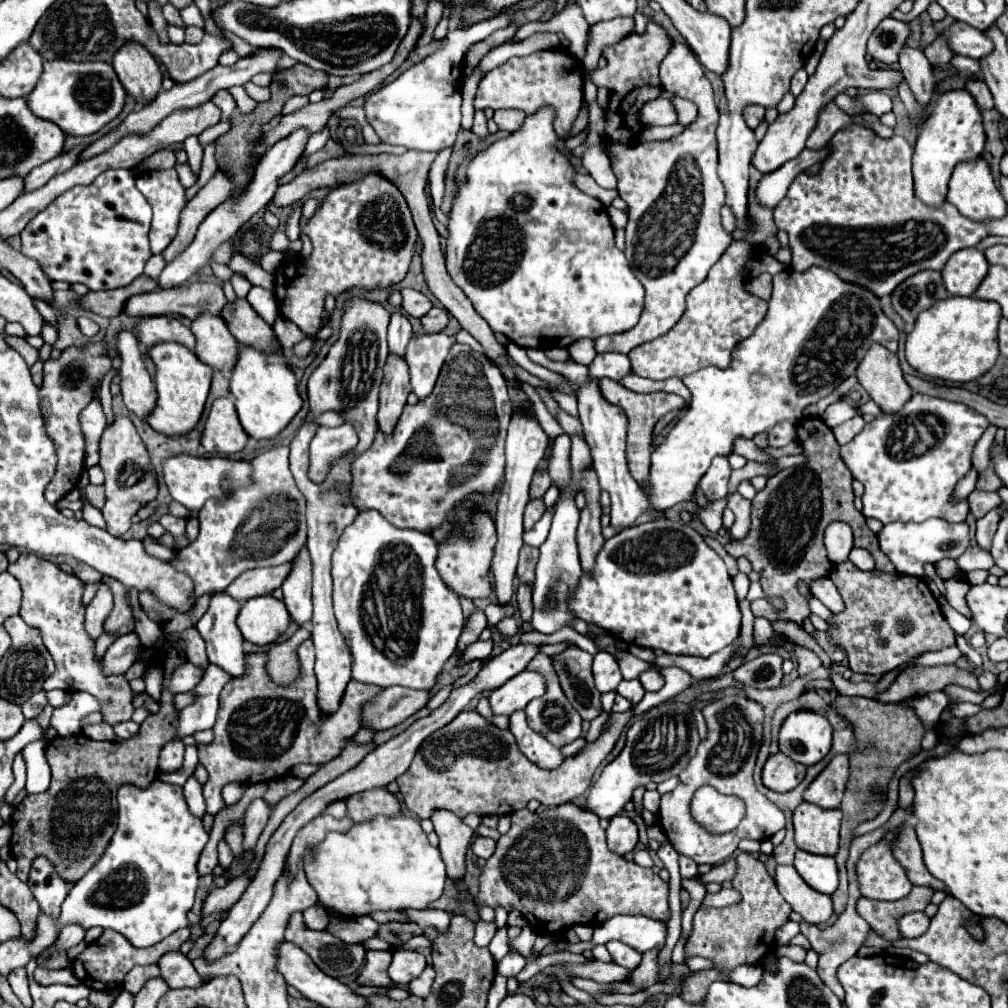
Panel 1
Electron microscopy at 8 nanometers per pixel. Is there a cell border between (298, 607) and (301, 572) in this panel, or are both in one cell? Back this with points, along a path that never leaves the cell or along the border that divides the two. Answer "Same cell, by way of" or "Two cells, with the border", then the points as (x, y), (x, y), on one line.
Same cell, by way of (298, 590)

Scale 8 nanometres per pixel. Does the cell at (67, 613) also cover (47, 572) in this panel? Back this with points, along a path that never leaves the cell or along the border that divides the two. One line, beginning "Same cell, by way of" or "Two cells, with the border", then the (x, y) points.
Same cell, by way of (59, 610)

